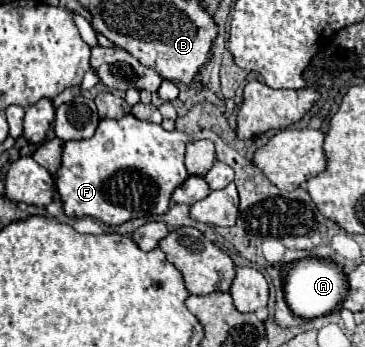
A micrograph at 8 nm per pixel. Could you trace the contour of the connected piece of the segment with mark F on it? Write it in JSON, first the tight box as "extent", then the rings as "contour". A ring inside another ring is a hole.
{"extent":[56,114,188,226],"contour":[[[126,114],[120,120],[100,120],[96,134],[90,140],[70,140],[62,148],[62,166],[56,174],[56,186],[62,198],[62,208],[70,218],[92,216],[104,224],[118,226],[134,218],[158,216],[168,210],[170,196],[176,186],[180,186],[186,178],[184,166],[184,150],[188,144],[188,136],[180,130],[166,132],[160,124],[142,122],[132,114]]]}

